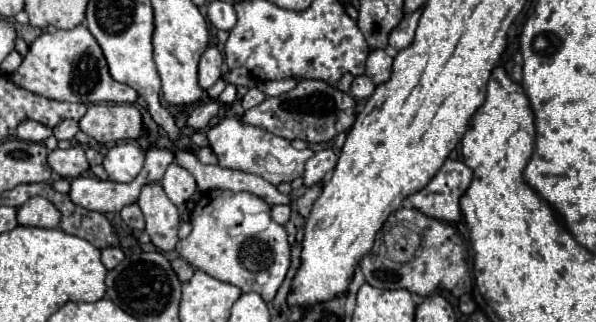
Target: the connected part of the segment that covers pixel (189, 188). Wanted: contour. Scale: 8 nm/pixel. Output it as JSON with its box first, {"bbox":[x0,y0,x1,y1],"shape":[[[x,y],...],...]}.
{"bbox":[162,163,196,205],"shape":[[[172,163],[166,173],[164,173],[164,179],[162,179],[162,189],[166,191],[168,199],[174,203],[174,205],[182,205],[186,203],[194,191],[196,191],[196,181],[194,177],[180,165]]]}

